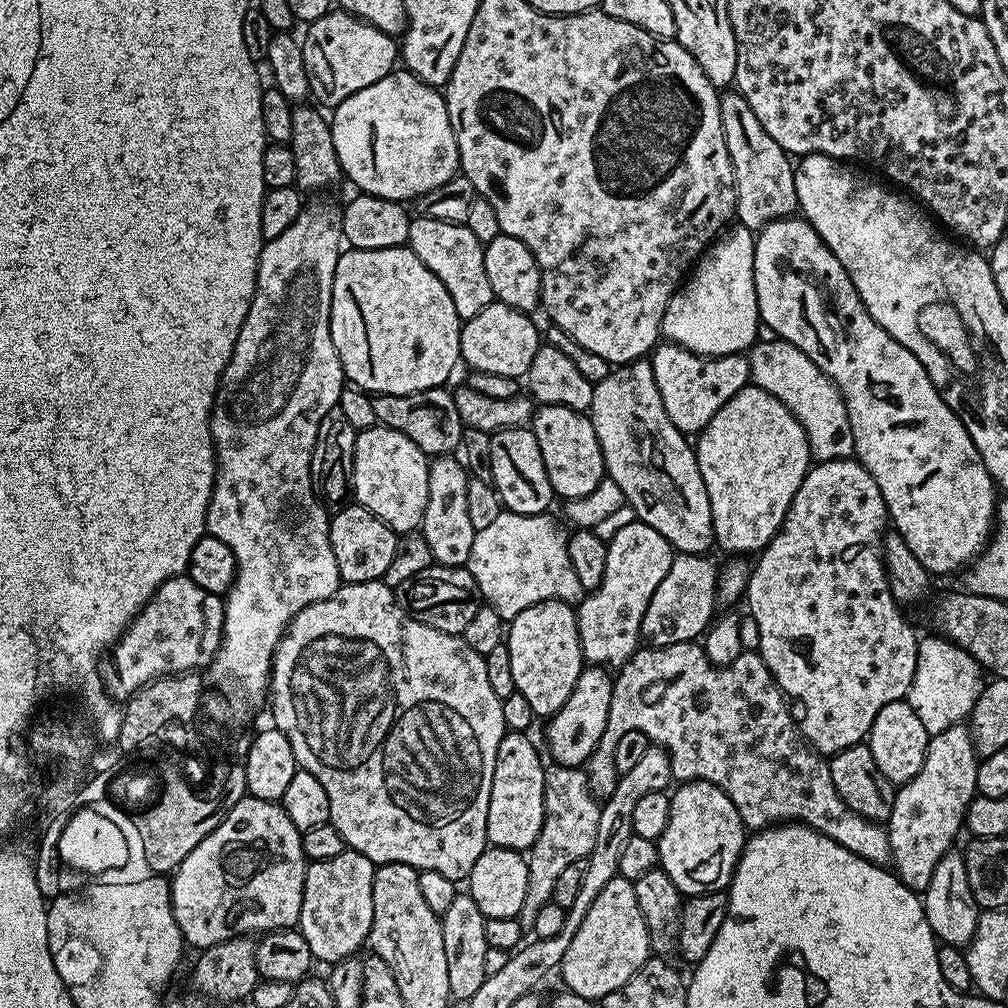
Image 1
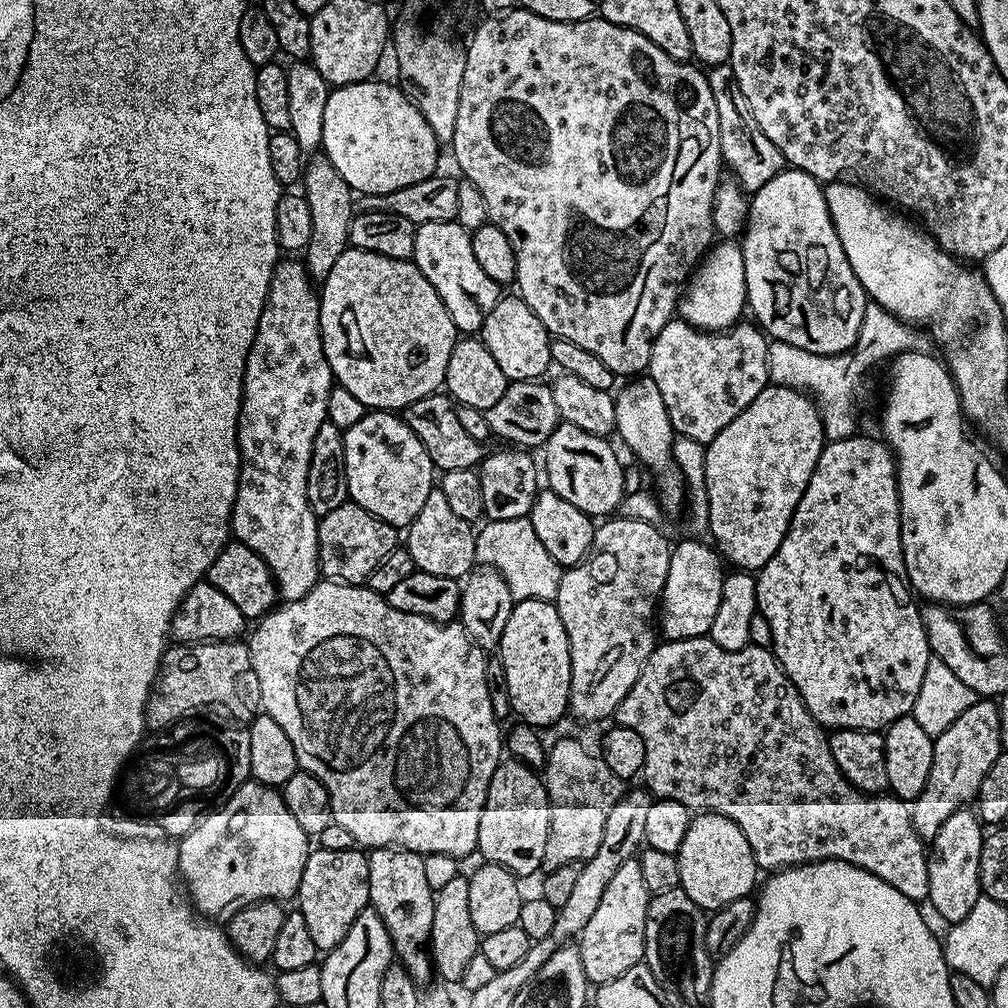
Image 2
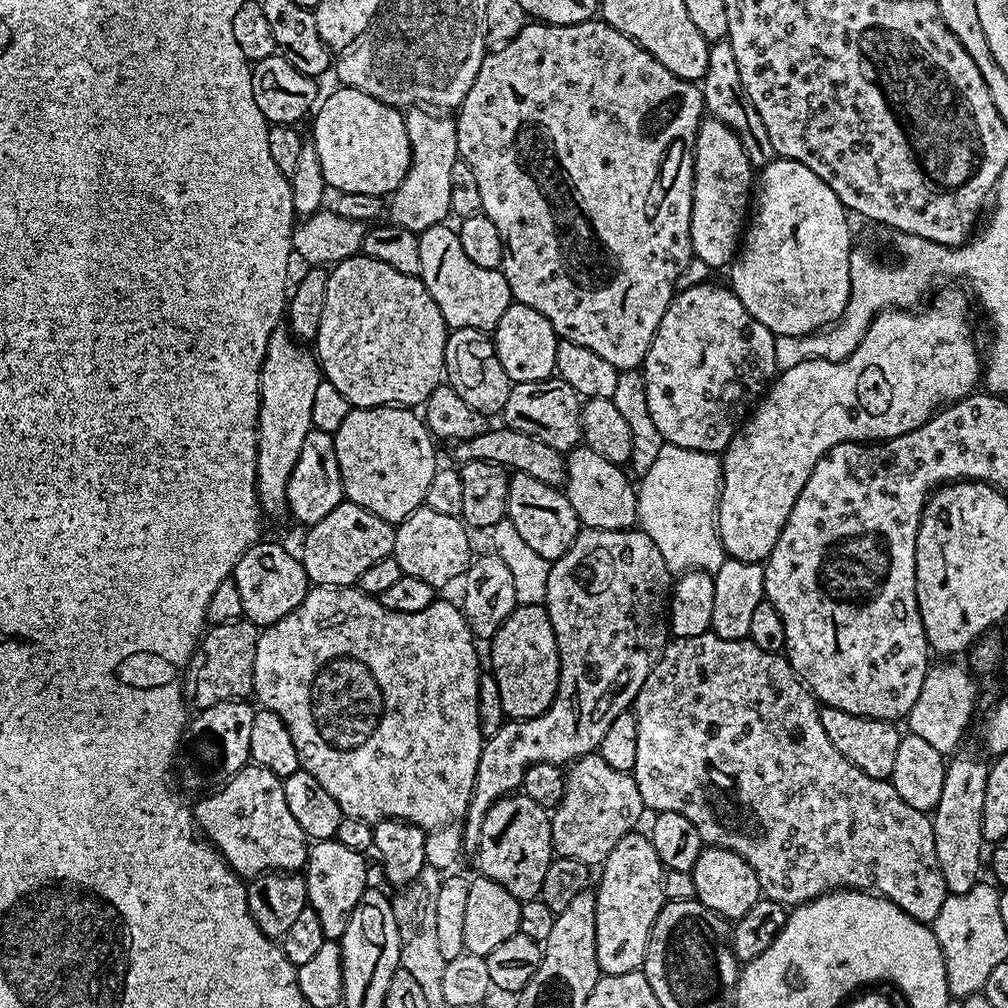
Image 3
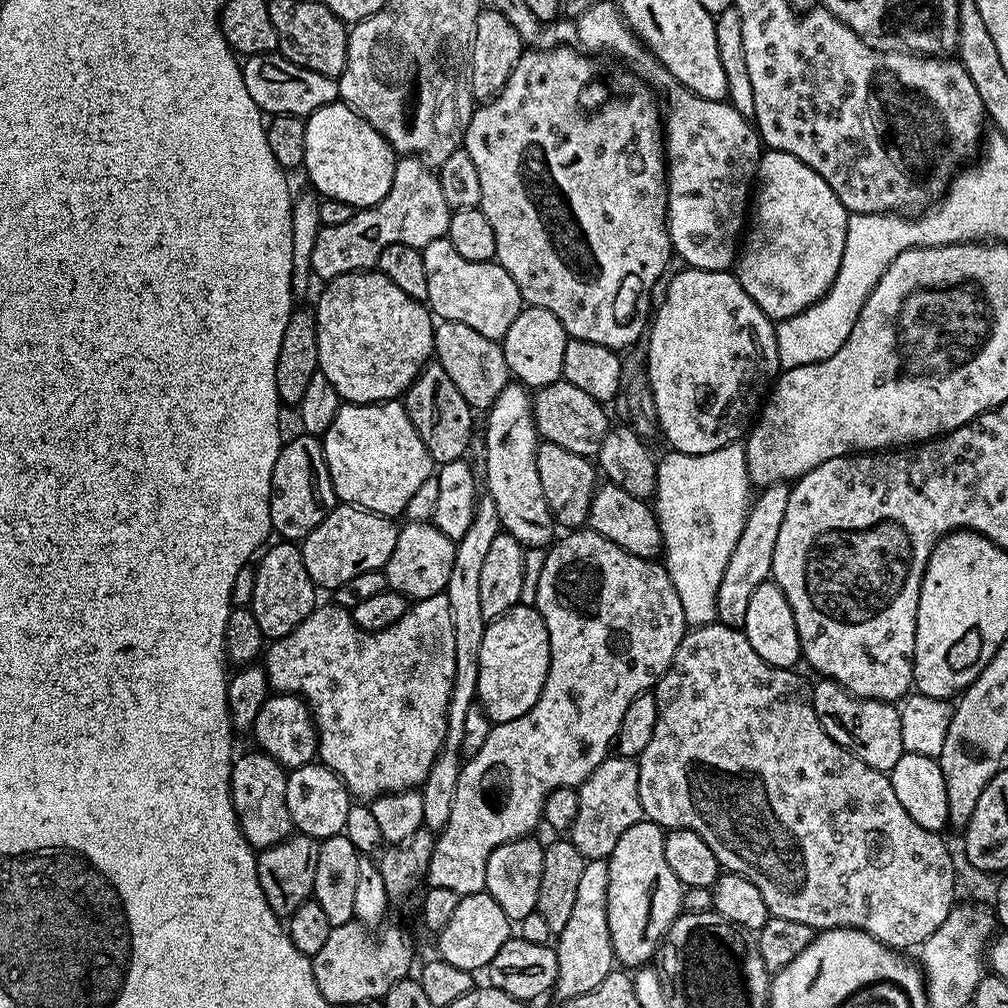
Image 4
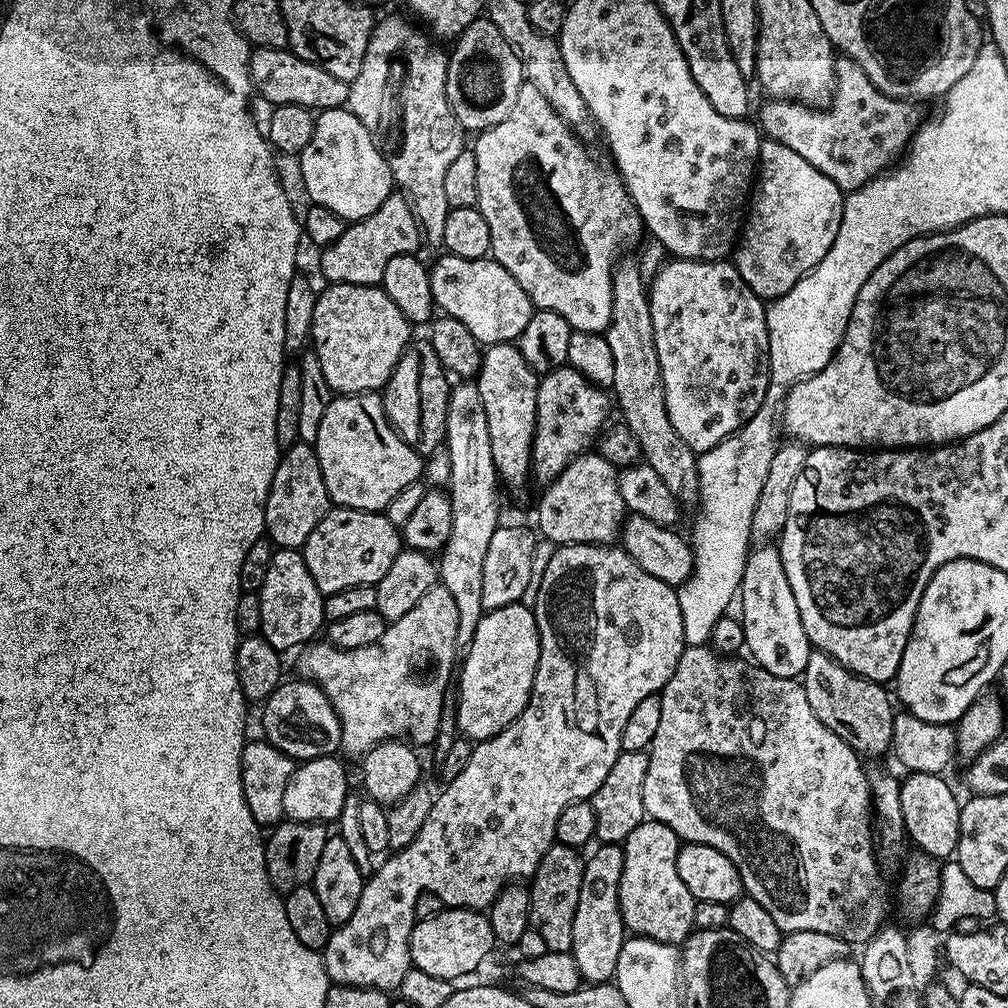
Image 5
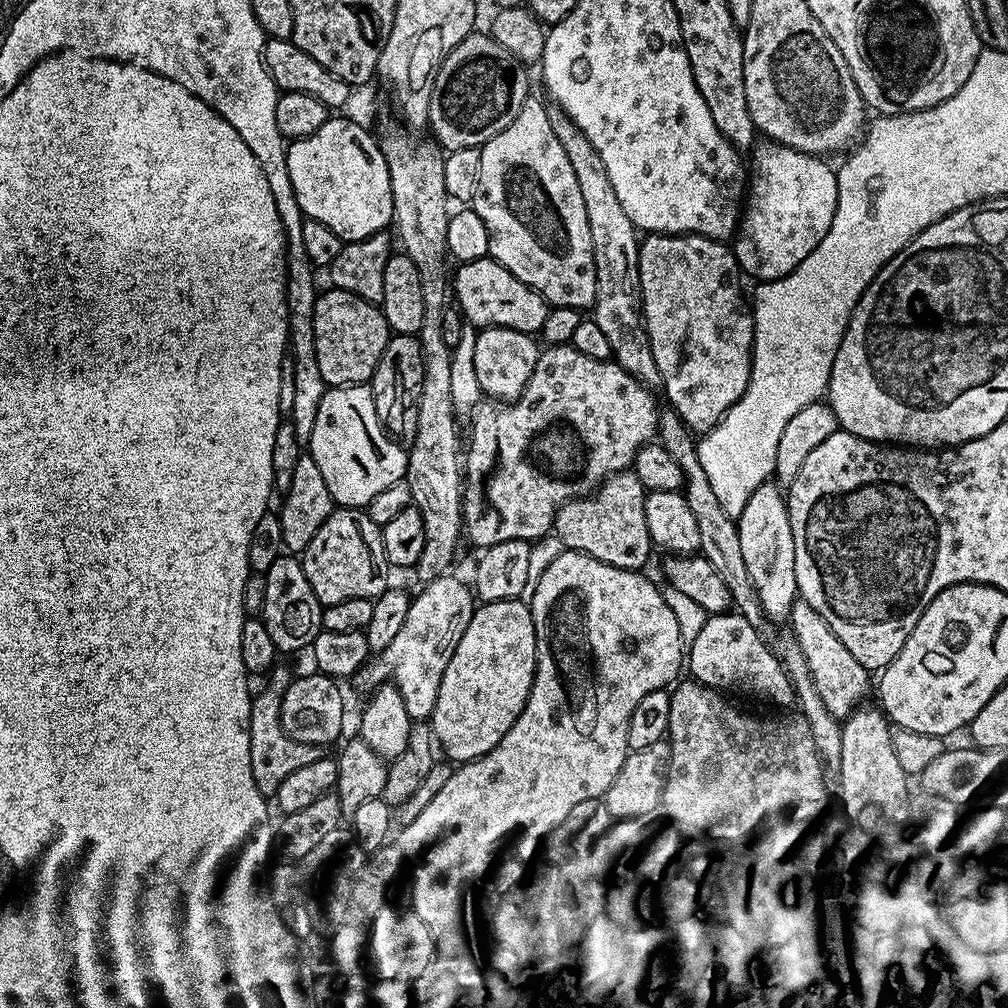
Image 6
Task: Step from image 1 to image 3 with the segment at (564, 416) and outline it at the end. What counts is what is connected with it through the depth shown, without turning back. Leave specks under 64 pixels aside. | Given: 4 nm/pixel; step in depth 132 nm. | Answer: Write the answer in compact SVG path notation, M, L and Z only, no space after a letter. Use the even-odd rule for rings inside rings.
M577 446L567 453L566 495L584 528L626 532L637 527L637 489L624 471L621 465L602 458L602 454L594 454L586 446Z

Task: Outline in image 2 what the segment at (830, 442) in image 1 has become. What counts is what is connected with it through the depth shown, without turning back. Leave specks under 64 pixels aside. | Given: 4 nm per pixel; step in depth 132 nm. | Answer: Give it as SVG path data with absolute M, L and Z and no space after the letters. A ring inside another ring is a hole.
M869 302L864 311L864 321L856 344L848 352L839 352L836 356L826 354L810 354L810 350L802 350L798 346L790 346L790 342L772 340L768 345L766 366L768 379L773 384L781 384L787 388L796 388L811 396L816 409L820 411L825 437L829 441L841 440L857 435L856 428L856 391L860 388L860 376L868 372L883 356L895 358L901 352L917 351L920 336L915 327L905 324L898 317L890 315L881 304Z

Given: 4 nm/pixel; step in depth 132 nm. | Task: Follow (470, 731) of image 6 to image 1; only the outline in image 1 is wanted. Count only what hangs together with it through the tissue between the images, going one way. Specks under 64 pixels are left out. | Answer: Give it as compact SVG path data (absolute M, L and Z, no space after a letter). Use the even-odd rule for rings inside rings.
M546 600L522 610L507 625L506 643L516 690L530 702L537 718L551 718L566 706L586 664L580 650L575 607L564 600Z

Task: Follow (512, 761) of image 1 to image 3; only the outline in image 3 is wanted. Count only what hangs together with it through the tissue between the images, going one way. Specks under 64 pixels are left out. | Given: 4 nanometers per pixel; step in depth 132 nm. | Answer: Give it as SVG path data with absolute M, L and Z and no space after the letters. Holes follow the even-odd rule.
M509 794L494 802L483 819L476 843L479 873L498 882L521 902L537 899L549 864L552 850L552 820L549 811L523 794Z

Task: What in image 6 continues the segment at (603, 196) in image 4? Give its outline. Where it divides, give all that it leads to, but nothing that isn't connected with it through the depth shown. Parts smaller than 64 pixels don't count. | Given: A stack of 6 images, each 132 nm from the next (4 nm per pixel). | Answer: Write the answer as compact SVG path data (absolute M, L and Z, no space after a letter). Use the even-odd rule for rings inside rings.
M530 98L522 102L522 110L494 138L480 148L482 170L478 174L478 190L471 207L486 222L490 234L488 256L497 260L514 278L526 282L552 308L591 309L596 302L596 267L592 249L592 231L588 221L589 201L584 200L576 168L564 149L561 137L550 127L548 108L542 101Z

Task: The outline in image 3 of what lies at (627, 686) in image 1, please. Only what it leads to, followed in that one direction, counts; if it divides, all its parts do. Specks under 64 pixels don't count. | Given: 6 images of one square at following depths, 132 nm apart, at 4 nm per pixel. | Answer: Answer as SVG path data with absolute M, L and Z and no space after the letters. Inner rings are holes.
M711 630L698 634L690 642L669 642L650 670L646 682L642 682L642 690L638 690L636 695L634 711L638 722L638 762L634 775L645 809L653 813L682 814L682 818L690 818L690 822L698 826L698 834L704 839L705 845L734 850L734 854L741 856L754 870L761 893L767 899L785 906L795 906L825 896L827 892L859 890L885 896L915 920L931 922L938 918L938 910L942 910L942 902L950 893L938 866L938 850L934 850L934 830L929 813L914 810L914 806L902 802L902 797L898 790L894 790L891 780L870 778L870 774L862 774L862 770L858 770L854 762L838 754L834 742L830 742L830 738L826 738L826 730L822 730L816 697L790 666L787 655L762 650L759 646L754 646L750 639L718 638Z

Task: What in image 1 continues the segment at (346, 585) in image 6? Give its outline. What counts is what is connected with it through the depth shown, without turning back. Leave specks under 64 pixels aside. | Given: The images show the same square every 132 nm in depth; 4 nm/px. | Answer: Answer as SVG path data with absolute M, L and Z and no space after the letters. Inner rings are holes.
M349 502L331 513L328 529L330 546L334 549L334 560L338 562L338 574L345 584L383 580L386 570L390 570L390 561L394 558L398 533L382 518L370 514L360 504Z

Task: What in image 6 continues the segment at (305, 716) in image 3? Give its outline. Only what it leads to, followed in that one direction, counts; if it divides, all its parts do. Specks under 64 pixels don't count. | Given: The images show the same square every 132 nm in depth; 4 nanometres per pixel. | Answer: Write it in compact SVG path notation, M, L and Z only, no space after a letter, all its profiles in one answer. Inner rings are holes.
M445 574L427 581L421 587L424 589L412 596L408 617L406 622L402 622L402 630L398 630L394 642L390 642L390 646L386 646L375 658L369 659L358 673L358 680L368 690L375 690L388 681L395 684L413 721L427 721L431 717L434 702L438 702L442 674L446 674L446 666L458 642L462 642L462 634L466 634L466 626L470 626L474 611L473 589L452 575Z

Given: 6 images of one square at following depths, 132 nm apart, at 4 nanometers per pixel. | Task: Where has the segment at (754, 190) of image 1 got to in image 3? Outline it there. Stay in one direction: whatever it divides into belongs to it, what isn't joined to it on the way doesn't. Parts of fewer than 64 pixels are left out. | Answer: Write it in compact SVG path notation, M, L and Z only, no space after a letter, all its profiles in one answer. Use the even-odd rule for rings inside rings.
M726 38L715 41L708 49L708 70L702 87L707 115L730 126L734 134L738 134L738 142L742 142L742 150L746 150L746 158L750 158L753 169L764 169L776 156L776 151L770 142L770 134L766 134L766 125L758 115L758 110L754 110L754 102L750 102L750 94L746 94L746 86L742 86L742 74L734 58L734 46L730 46Z

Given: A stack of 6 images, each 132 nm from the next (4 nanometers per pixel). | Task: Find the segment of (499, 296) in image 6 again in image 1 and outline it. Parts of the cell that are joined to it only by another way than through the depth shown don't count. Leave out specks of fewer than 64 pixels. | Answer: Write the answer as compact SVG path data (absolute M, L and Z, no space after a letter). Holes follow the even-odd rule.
M423 214L413 215L410 219L407 247L411 248L414 254L418 254L420 261L438 277L442 286L450 290L454 310L458 310L461 321L474 318L478 310L493 303L490 278L486 278L484 245L478 242L478 238L474 238L474 234L470 234L467 226L438 222Z

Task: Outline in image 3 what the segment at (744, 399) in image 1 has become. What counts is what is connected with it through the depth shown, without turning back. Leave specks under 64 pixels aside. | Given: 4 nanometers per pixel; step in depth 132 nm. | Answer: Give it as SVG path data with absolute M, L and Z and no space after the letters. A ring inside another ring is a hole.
M944 286L931 297L932 305L929 308L921 307L919 310L889 310L880 312L876 316L870 330L866 332L866 338L848 355L845 360L807 360L798 362L798 366L790 366L783 369L776 379L768 385L767 392L753 407L747 420L741 424L734 434L734 438L722 453L722 475L720 477L720 502L716 506L716 526L720 530L720 541L725 553L733 560L742 562L754 562L755 564L767 561L768 555L774 550L782 530L787 526L790 518L790 510L794 510L794 502L798 502L798 494L802 494L802 486L810 478L814 466L825 456L831 448L839 444L851 444L853 442L883 442L893 440L895 436L906 434L936 415L941 406L954 404L965 396L977 391L982 380L982 352L976 349L976 336L972 333L972 320L968 317L969 293L960 286Z

